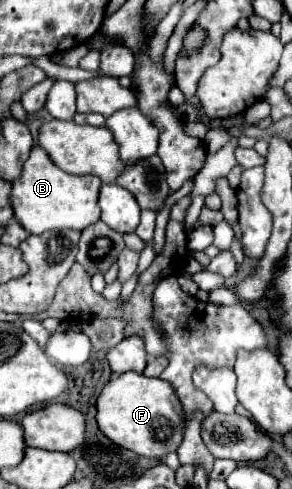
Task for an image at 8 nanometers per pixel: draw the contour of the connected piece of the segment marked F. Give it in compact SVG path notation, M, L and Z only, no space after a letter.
M133 371L111 377L103 387L97 397L97 425L111 443L149 459L163 459L167 453L177 451L185 431L181 403L173 387L163 379L145 377Z

